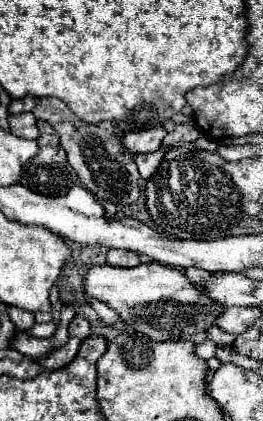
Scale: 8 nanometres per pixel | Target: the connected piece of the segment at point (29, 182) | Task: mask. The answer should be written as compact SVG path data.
M39 120L37 126L41 132L37 138L39 152L33 160L29 160L29 168L25 166L19 184L45 196L63 196L71 186L81 184L79 176L69 166L63 146L59 144L59 134L51 128L51 124Z

